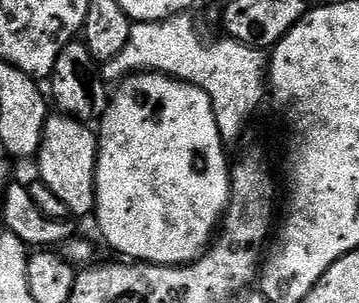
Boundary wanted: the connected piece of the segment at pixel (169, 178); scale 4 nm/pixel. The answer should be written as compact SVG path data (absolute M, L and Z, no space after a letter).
M141 72L138 74L132 74L122 81L118 85L119 93L110 97L107 105L107 112L103 116L102 120L97 124L97 135L99 137L99 153L97 154L97 170L95 171L95 211L93 213L93 220L99 223L99 232L103 235L103 240L112 248L115 252L120 252L120 257L126 258L131 262L138 262L141 264L174 264L176 266L181 264L191 264L199 256L202 256L213 243L213 237L216 235L217 229L220 227L223 213L227 211L227 204L231 201L231 168L229 163L227 164L227 156L223 153L225 148L225 141L221 138L219 133L219 127L217 126L217 118L215 117L215 111L213 110L213 102L209 102L209 94L205 90L201 90L197 86L187 84L184 80L177 80L173 76L162 76L160 72Z

